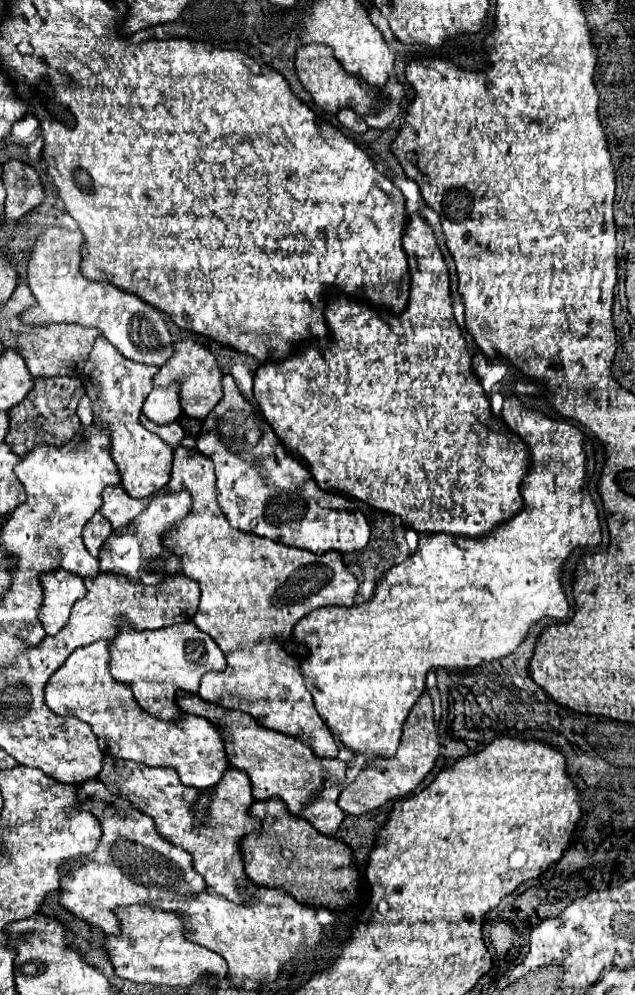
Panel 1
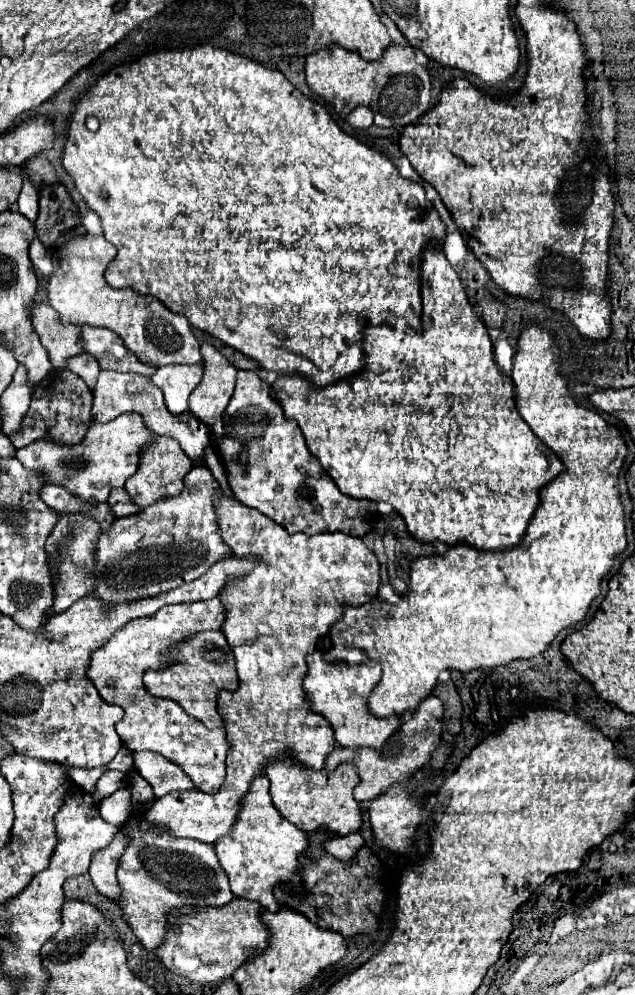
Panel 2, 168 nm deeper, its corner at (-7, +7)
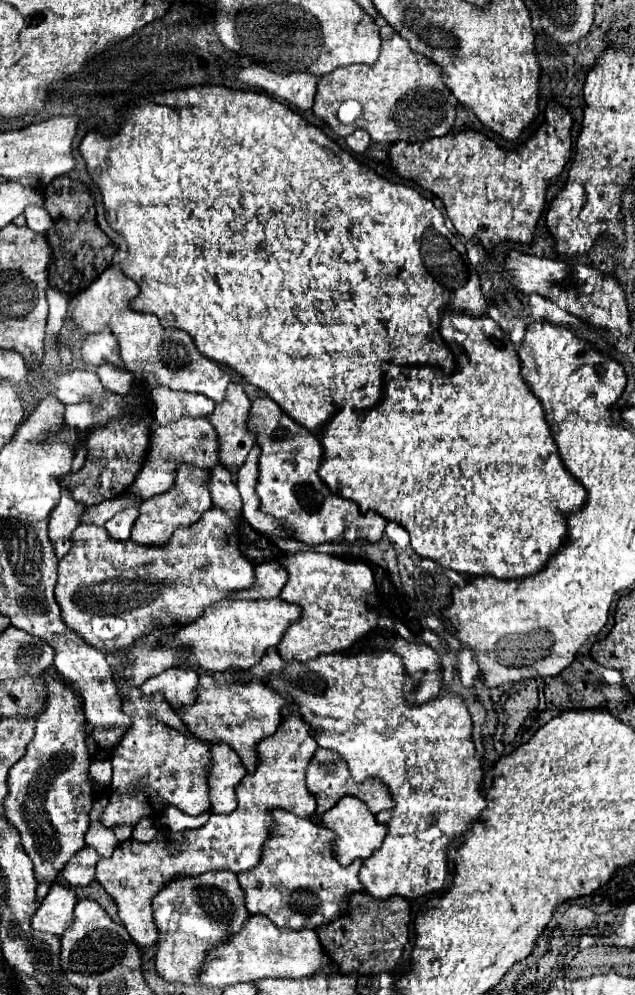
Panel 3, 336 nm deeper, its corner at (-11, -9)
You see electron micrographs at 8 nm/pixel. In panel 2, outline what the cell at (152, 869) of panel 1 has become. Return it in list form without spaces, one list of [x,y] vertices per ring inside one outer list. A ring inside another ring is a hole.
[[[134,812],[122,828],[140,832],[140,836],[132,836],[132,842],[128,842],[128,848],[120,856],[116,878],[122,892],[114,902],[120,906],[128,928],[148,950],[154,950],[164,940],[168,908],[224,906],[232,900],[228,878],[218,864],[212,844],[168,836],[164,828],[152,832],[148,820],[144,820],[144,812]]]

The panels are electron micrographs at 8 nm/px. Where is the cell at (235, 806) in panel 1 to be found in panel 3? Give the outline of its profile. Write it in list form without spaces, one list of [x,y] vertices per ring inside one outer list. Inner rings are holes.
[[[272,812],[276,828],[274,836],[264,846],[262,860],[250,872],[238,874],[240,886],[246,892],[246,908],[250,914],[268,916],[278,928],[320,928],[334,918],[348,914],[350,896],[364,892],[364,884],[358,878],[362,860],[354,860],[350,866],[342,866],[334,858],[332,842],[336,834],[312,820],[298,818],[288,812]]]

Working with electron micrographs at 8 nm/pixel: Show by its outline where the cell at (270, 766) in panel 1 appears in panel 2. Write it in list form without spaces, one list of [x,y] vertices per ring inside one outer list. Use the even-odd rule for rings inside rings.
[[[272,760],[272,764],[268,764],[268,768],[264,770],[264,776],[270,780],[270,796],[274,806],[286,820],[296,824],[300,830],[312,832],[320,826],[326,826],[338,836],[358,832],[362,816],[358,802],[352,796],[352,790],[360,780],[352,764],[340,764],[332,772],[308,772],[306,768],[300,768],[300,764],[292,764],[292,760]]]

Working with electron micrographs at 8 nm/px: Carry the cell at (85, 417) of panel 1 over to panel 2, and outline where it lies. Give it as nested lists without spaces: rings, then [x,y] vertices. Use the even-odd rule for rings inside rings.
[[[84,352],[84,354],[80,354],[80,356],[70,358],[68,368],[70,368],[74,374],[78,374],[78,376],[90,386],[90,390],[94,390],[94,386],[96,386],[96,376],[98,376],[100,366],[98,366],[98,362],[96,362],[90,354]]]

